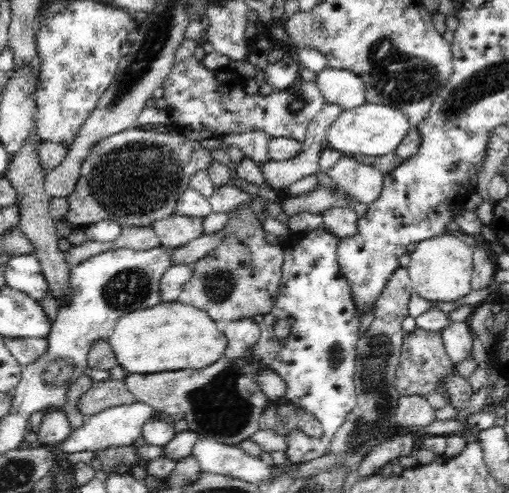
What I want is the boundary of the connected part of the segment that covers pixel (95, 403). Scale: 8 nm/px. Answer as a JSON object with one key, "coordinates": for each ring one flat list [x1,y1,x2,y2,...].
{"coordinates":[[109,379,92,382,91,388,77,400,78,409,85,417,93,416,106,408,134,403,135,397,124,380]]}

